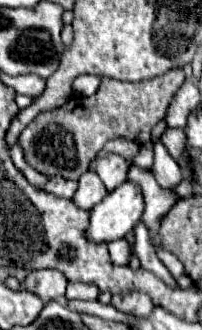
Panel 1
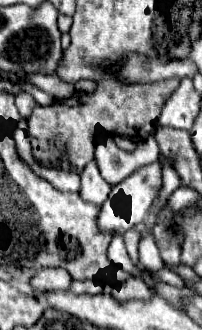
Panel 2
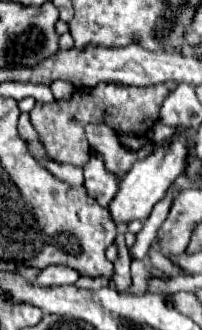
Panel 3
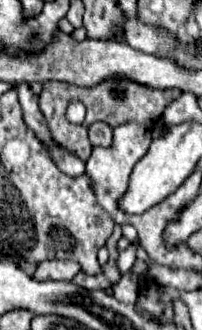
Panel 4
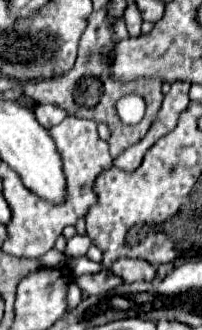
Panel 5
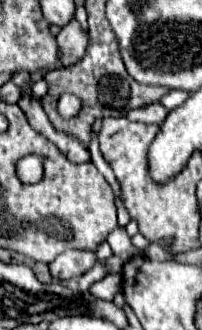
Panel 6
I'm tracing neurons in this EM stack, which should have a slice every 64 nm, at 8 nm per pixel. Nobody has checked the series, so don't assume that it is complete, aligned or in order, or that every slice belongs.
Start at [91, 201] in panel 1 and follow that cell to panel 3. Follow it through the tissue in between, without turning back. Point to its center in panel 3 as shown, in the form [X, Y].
[101, 185]

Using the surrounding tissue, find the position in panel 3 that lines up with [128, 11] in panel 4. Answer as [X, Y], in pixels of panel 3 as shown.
[119, 10]

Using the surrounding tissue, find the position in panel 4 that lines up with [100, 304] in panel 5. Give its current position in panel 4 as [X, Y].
[93, 304]

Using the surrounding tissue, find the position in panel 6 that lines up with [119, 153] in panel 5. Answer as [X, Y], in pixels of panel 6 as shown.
[82, 153]

